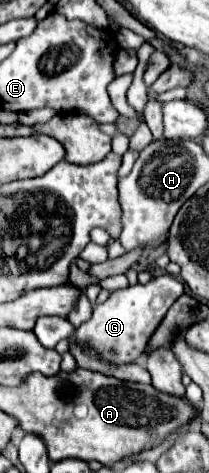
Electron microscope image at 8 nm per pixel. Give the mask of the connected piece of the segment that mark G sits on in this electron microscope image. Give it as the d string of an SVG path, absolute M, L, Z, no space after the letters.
M157 276L147 284L135 284L121 290L111 292L111 296L93 308L93 316L89 322L83 324L83 328L75 330L75 340L83 346L85 340L101 352L101 358L113 362L113 364L127 364L135 362L141 352L145 352L145 340L153 334L153 328L163 320L165 312L171 308L171 304L183 294L183 284L169 276Z

